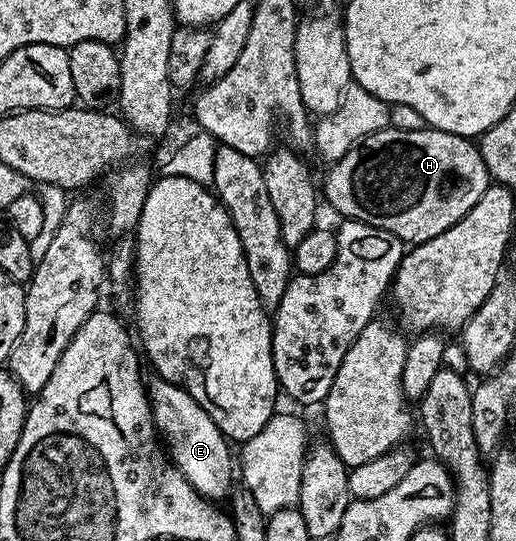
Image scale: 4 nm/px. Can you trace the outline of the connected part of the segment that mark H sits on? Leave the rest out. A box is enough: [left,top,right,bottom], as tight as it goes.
[323,128,491,244]

